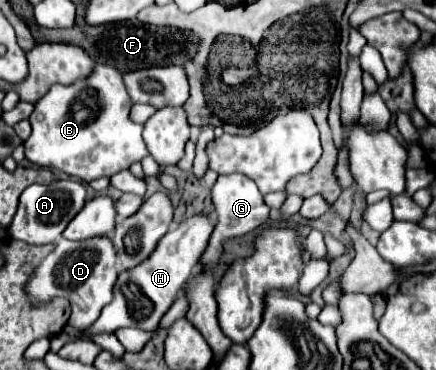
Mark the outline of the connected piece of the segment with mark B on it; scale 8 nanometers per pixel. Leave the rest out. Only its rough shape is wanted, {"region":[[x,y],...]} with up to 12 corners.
{"region":[[122,73],[52,85],[26,159],[86,183],[148,155]]}

